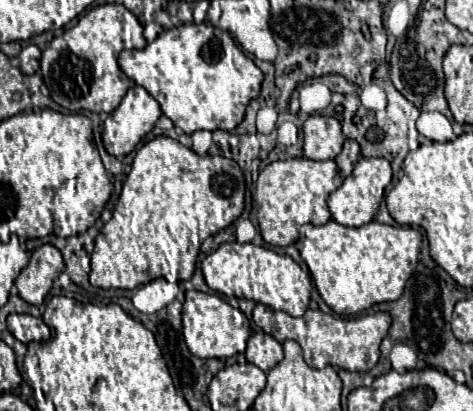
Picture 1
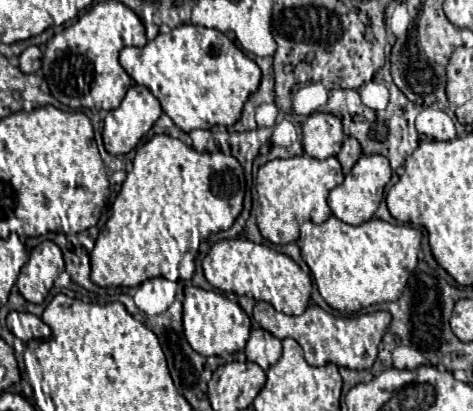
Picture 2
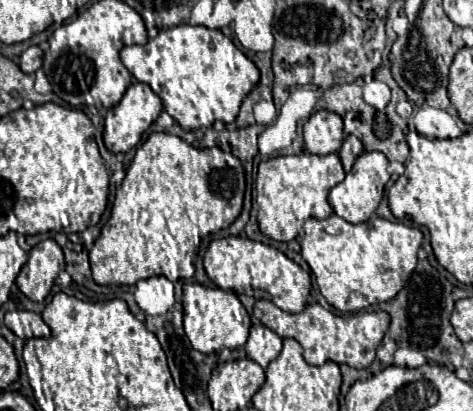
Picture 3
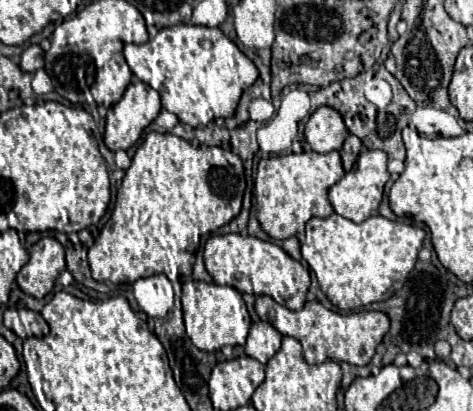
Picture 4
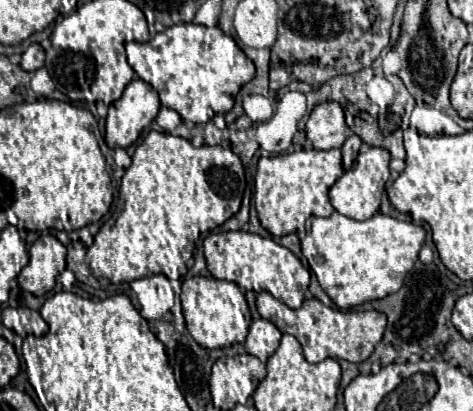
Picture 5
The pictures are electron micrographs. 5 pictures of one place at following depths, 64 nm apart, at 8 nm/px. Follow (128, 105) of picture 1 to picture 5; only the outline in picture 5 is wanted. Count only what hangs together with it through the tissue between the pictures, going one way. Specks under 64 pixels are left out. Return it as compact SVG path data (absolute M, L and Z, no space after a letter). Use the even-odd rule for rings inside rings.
M134 78L120 100L108 108L106 116L106 144L110 148L128 148L142 130L156 118L160 110L158 92L144 80Z

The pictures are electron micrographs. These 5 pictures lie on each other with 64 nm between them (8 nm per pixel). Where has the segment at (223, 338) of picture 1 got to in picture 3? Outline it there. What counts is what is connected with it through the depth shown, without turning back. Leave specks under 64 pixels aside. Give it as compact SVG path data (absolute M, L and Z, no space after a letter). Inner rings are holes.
M186 282L182 306L184 306L184 332L198 352L210 354L220 352L224 348L230 350L242 348L246 344L250 332L250 316L232 290L206 288L198 282Z

